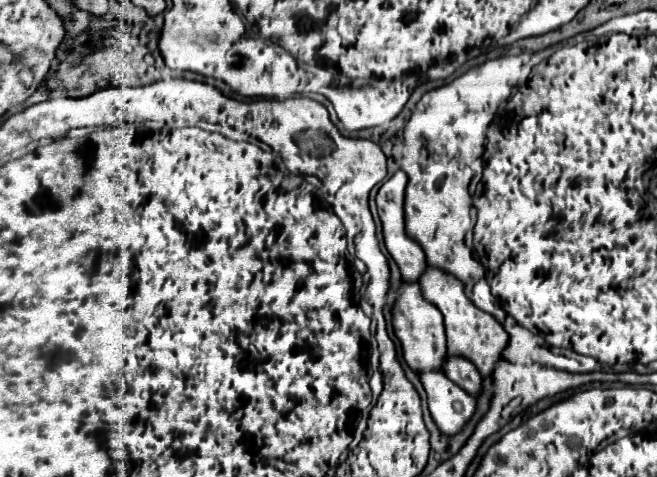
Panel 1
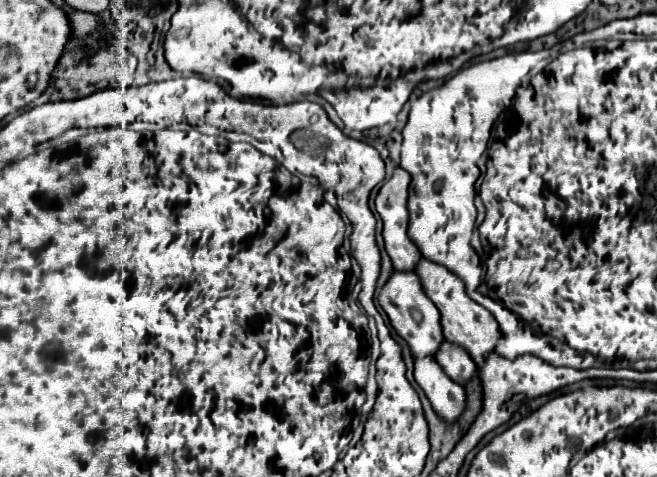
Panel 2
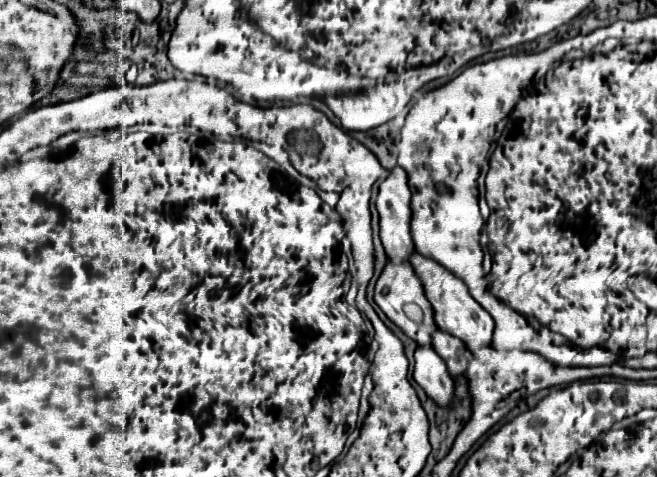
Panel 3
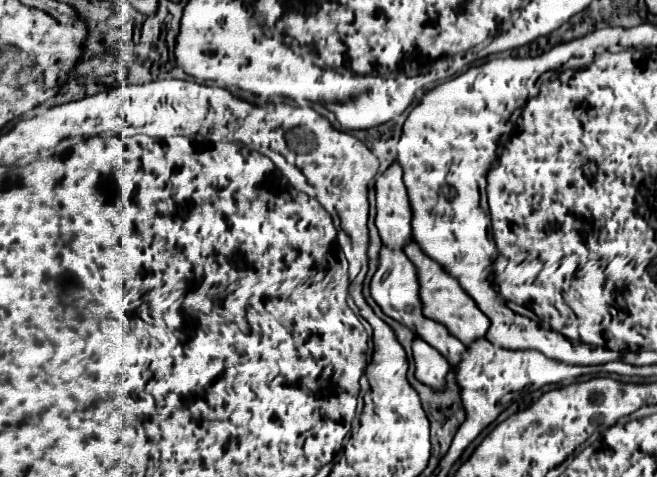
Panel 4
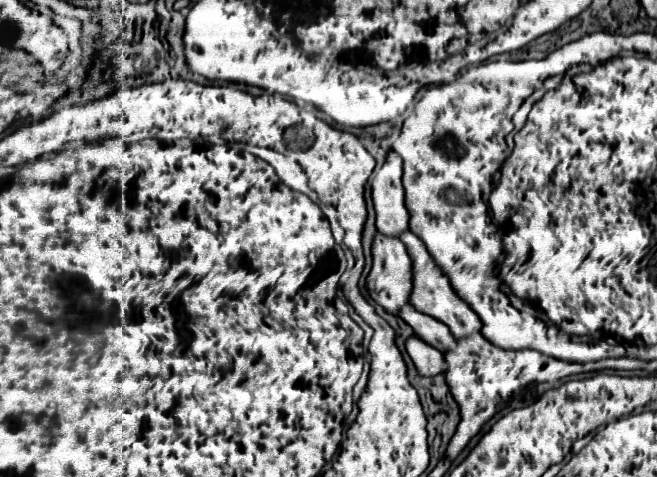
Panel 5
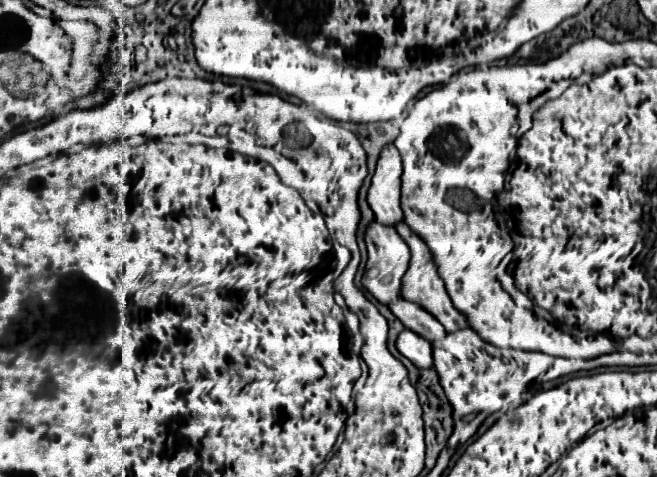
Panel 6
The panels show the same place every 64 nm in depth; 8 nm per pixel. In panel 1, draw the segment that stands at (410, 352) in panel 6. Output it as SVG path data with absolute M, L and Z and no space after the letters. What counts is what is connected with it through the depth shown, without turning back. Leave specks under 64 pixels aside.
M422 372L420 380L428 394L432 420L444 436L456 436L476 412L476 398L446 378L442 372Z

